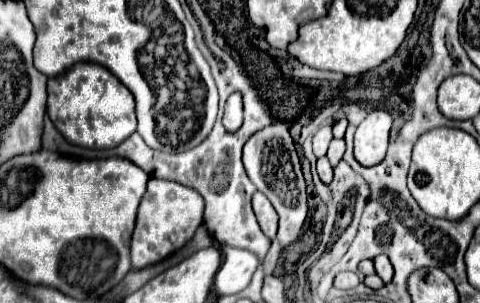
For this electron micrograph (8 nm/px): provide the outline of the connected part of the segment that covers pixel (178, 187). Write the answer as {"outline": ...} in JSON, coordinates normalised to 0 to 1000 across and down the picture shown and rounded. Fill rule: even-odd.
{"outline":[[[315,587],[306,607],[306,634],[290,673],[281,766],[273,792],[273,865],[281,891],[315,878],[323,865],[344,858],[373,818],[381,818],[406,772],[406,759],[423,739],[423,653],[402,620],[385,620],[381,607],[356,594]]]}

